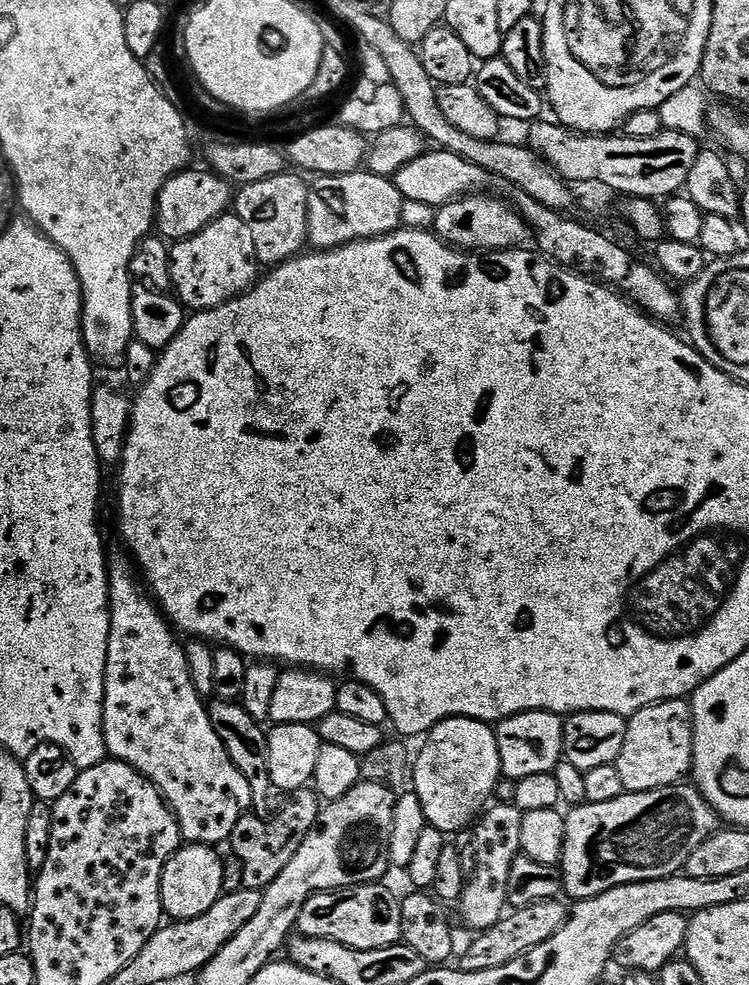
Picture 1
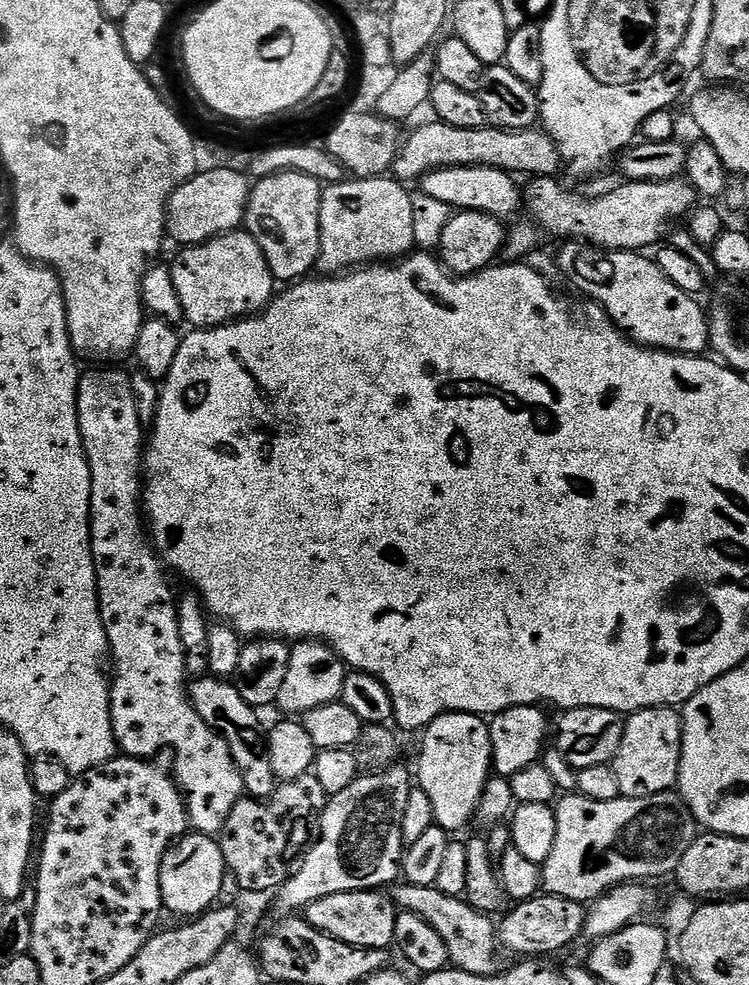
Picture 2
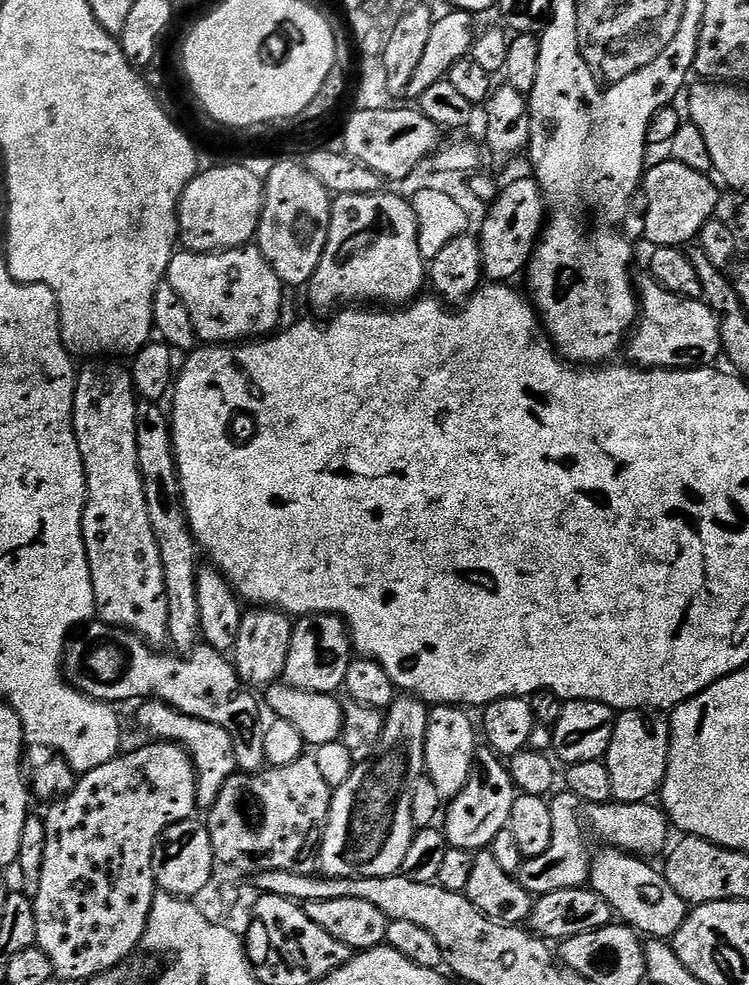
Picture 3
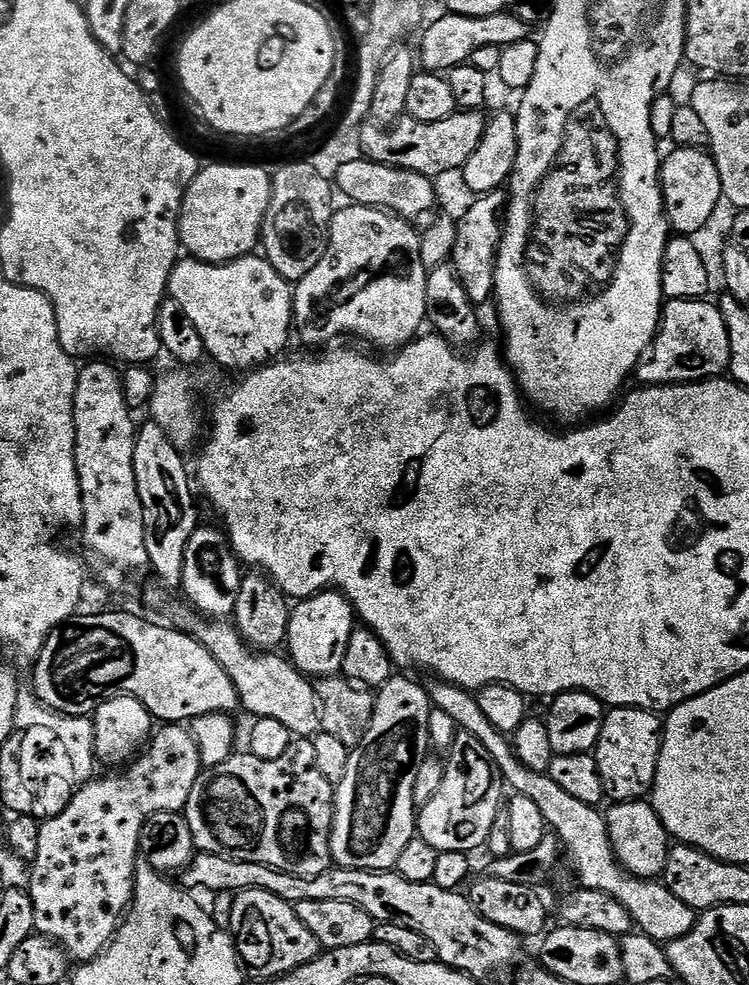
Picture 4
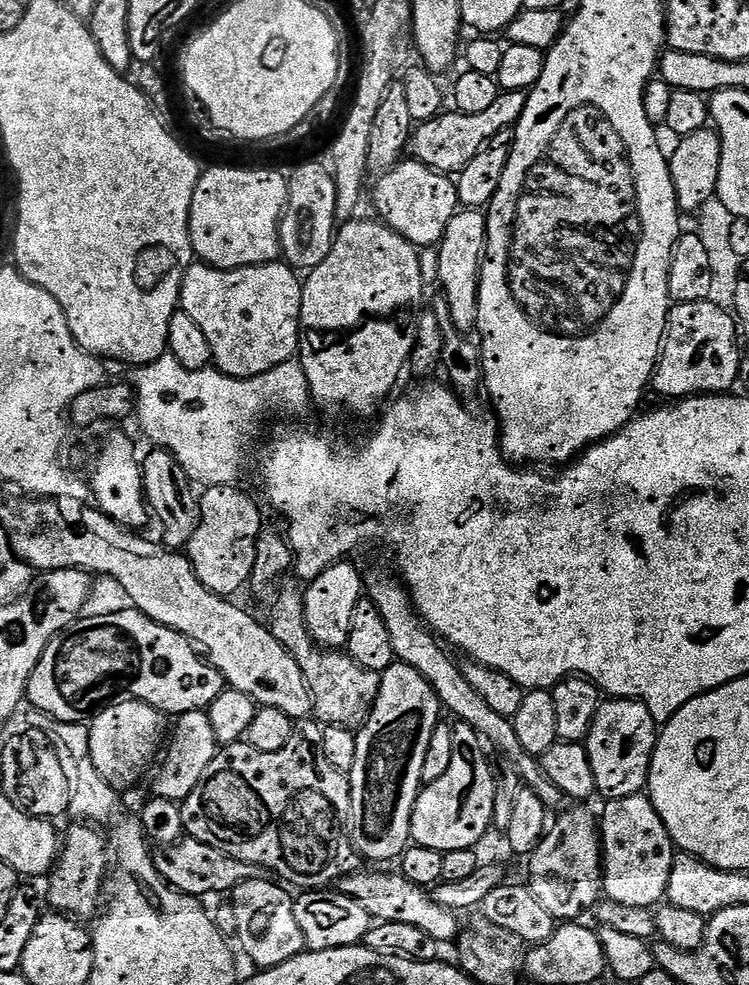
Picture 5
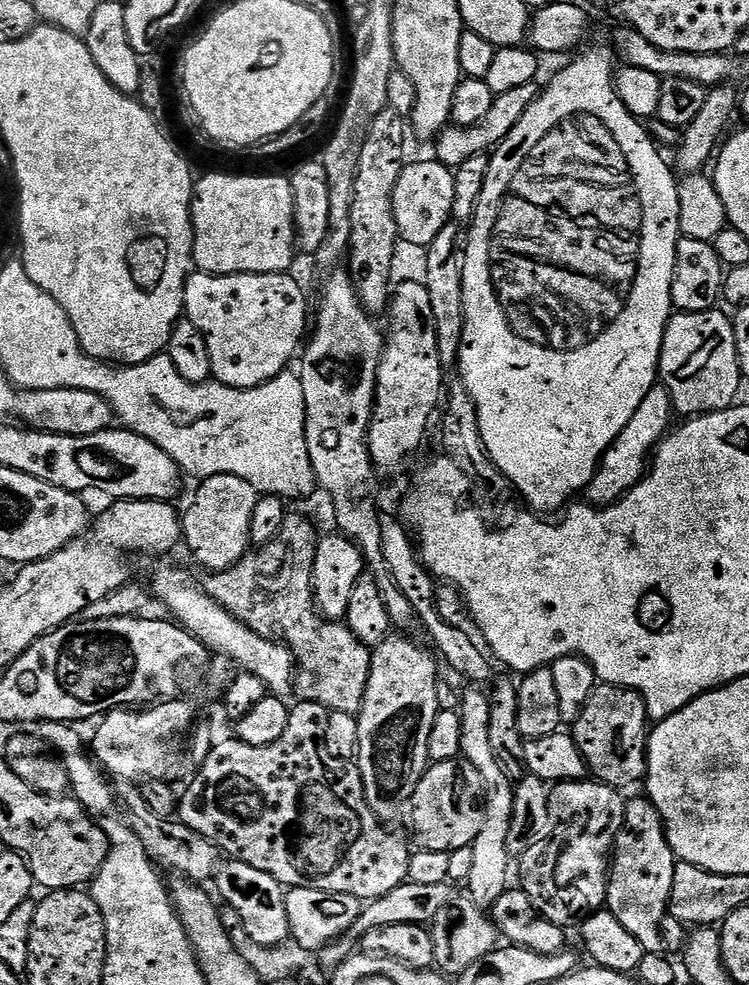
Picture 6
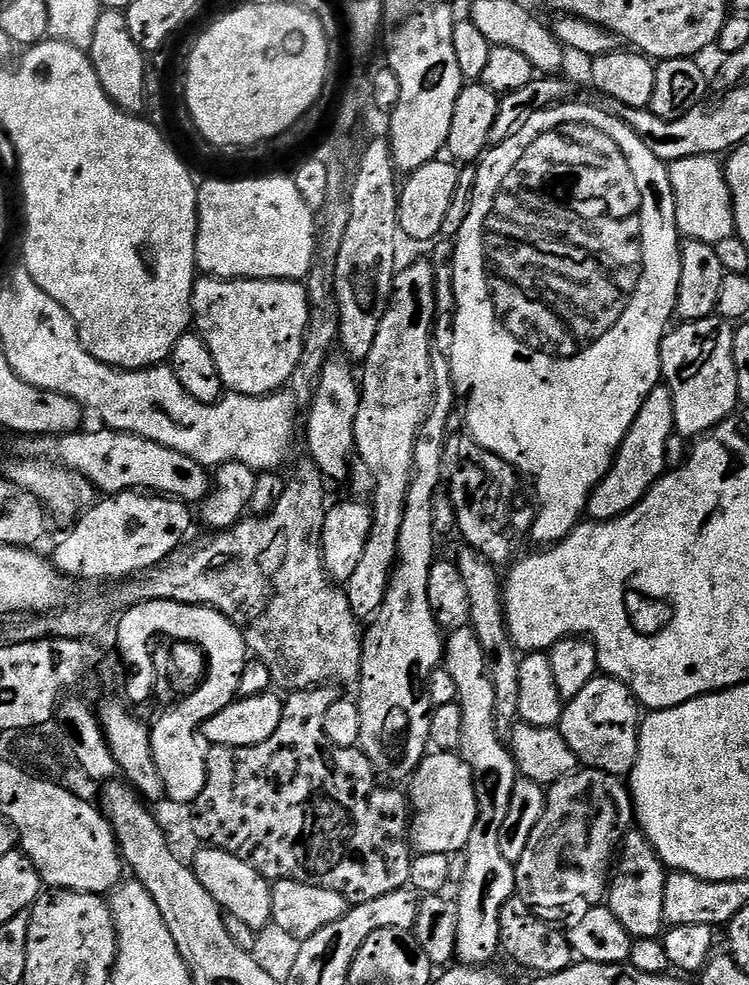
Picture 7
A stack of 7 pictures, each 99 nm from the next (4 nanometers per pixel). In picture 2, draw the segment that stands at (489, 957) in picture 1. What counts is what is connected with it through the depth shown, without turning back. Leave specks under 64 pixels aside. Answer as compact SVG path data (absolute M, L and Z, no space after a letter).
M537 894L519 901L503 913L498 924L498 940L508 952L517 952L520 958L547 957L548 948L564 948L584 933L585 905L570 898Z

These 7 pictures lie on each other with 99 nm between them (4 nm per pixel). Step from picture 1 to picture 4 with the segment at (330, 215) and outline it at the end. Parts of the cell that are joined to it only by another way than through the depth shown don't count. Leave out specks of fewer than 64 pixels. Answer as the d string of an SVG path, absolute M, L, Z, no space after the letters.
M349 203L348 208L333 211L326 254L322 262L295 285L292 293L292 314L298 340L304 344L328 346L339 336L357 336L376 348L399 350L417 339L425 327L426 278L429 270L422 264L421 233L409 221L387 212L384 208L371 208L368 204Z

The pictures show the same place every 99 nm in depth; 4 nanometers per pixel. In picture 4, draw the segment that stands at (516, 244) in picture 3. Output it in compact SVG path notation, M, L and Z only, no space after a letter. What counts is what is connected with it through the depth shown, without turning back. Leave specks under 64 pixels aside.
M487 192L484 196L477 196L476 201L466 216L457 223L457 240L454 242L450 263L455 268L458 278L462 278L462 286L466 286L466 294L470 294L473 304L483 306L493 299L496 290L496 256L500 253L500 238L502 235L502 221L506 216L509 193Z

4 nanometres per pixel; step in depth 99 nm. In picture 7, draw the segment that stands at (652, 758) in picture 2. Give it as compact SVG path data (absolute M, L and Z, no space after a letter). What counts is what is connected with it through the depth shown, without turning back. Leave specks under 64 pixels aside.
M598 674L586 682L578 698L565 703L558 727L562 738L566 738L566 746L574 750L581 765L624 778L636 765L641 719L642 708L636 695L621 680Z

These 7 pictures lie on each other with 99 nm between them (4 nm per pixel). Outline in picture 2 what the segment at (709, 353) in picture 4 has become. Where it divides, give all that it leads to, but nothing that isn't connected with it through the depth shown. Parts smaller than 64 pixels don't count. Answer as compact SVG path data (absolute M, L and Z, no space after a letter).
M568 242L560 252L560 268L608 314L608 319L625 336L641 344L643 348L654 348L662 352L675 352L681 356L698 356L709 351L708 318L709 313L699 303L697 297L678 290L674 282L662 274L651 255L640 252L600 251L587 242Z

